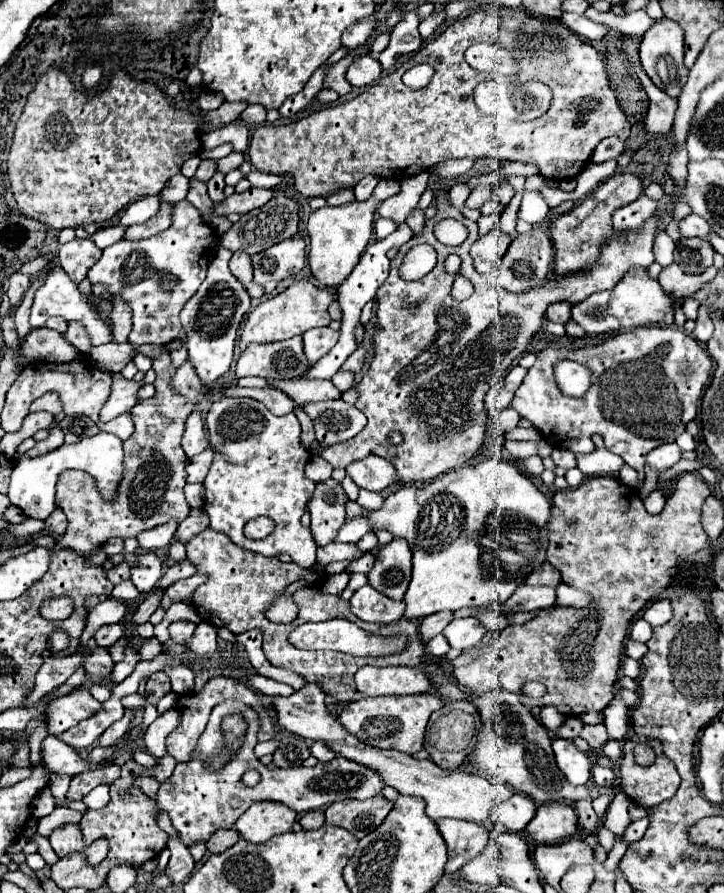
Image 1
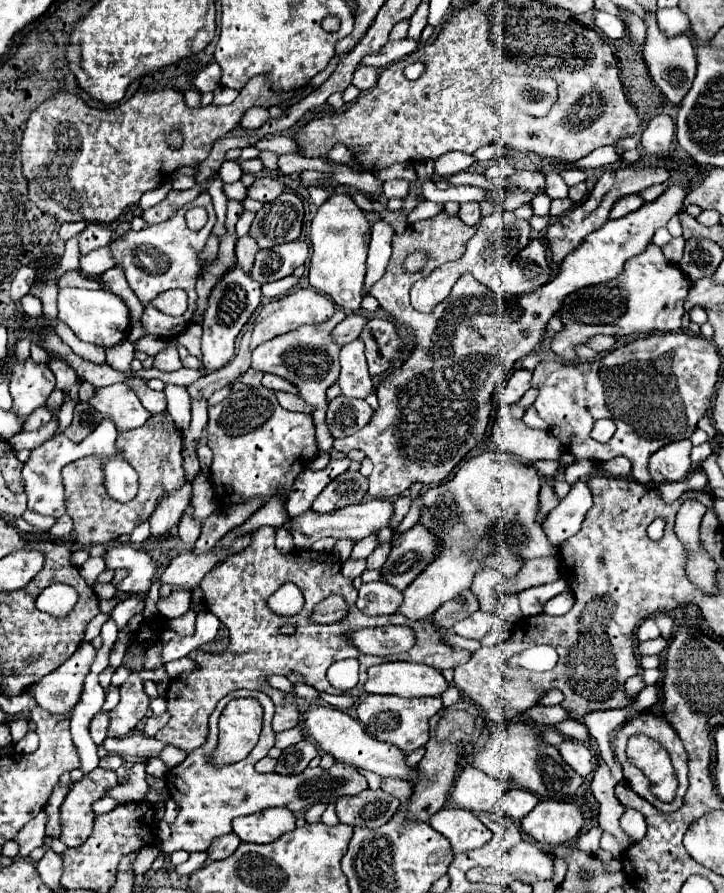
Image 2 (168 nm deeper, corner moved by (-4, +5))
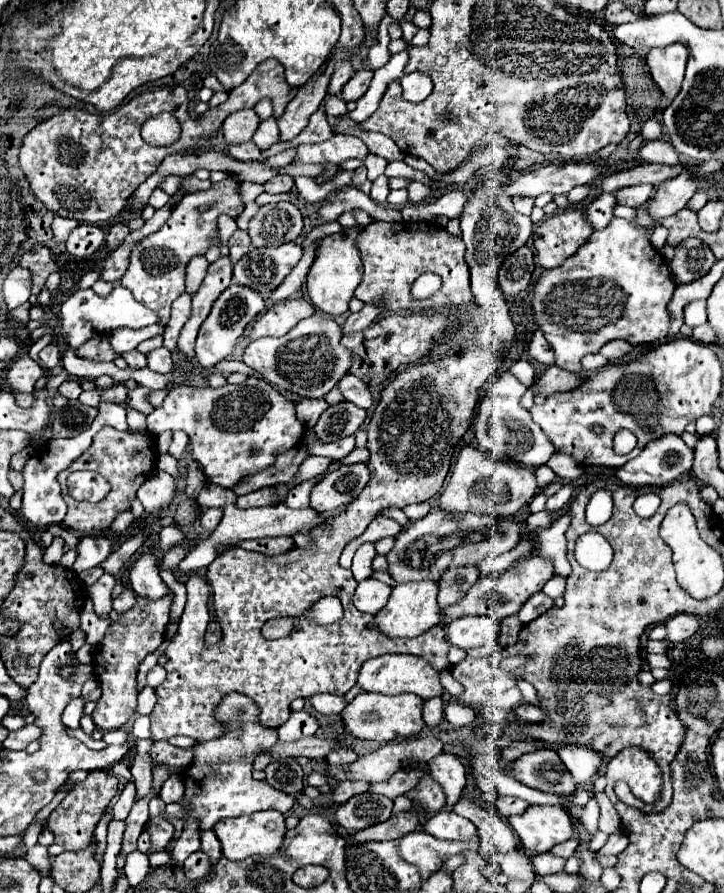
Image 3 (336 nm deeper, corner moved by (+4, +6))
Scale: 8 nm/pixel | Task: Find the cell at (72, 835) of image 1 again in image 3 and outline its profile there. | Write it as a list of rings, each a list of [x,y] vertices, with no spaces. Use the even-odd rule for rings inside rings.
[[[90,771],[84,781],[74,785],[64,801],[56,807],[56,811],[48,819],[48,829],[54,833],[56,843],[62,845],[66,851],[80,851],[86,849],[94,841],[94,829],[102,815],[108,809],[108,803],[118,791],[118,779],[106,771]]]

